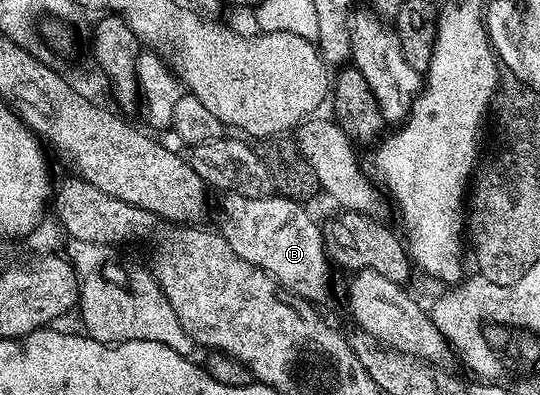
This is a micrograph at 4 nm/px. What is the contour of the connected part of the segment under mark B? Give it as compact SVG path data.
M234 193L224 196L221 234L233 253L273 276L288 291L322 304L329 295L329 251L320 224L311 220L306 206L278 193L264 193L258 199Z

